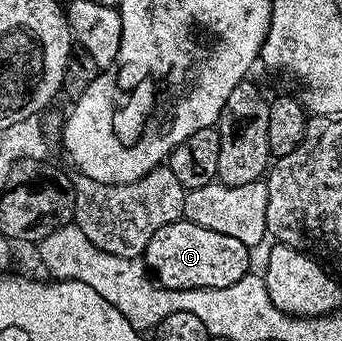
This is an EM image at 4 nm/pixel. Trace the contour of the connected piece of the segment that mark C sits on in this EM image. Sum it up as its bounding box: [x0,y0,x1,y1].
[141,218,253,290]

